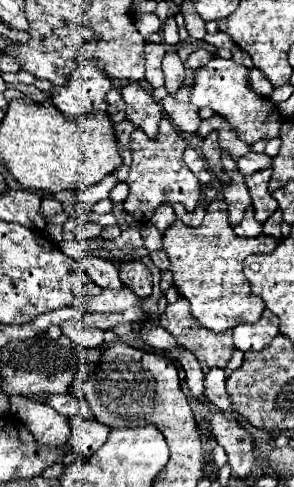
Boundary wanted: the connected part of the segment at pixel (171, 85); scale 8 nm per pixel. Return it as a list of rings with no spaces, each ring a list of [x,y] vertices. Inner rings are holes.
[[[172,48],[164,56],[162,72],[166,76],[166,84],[164,86],[166,86],[168,94],[174,94],[184,82],[184,64],[182,64],[182,60],[178,58],[178,54]]]

